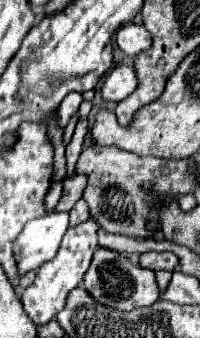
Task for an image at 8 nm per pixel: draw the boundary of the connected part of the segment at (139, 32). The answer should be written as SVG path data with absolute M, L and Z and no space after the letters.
M125 24L123 28L117 30L115 40L117 40L117 46L127 56L137 56L139 52L147 50L149 44L151 44L149 32L143 26L139 26L139 24Z

